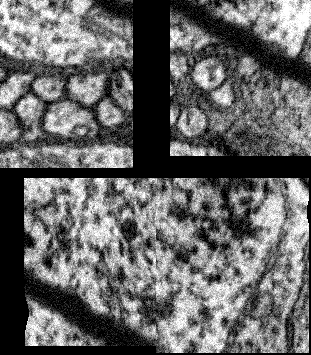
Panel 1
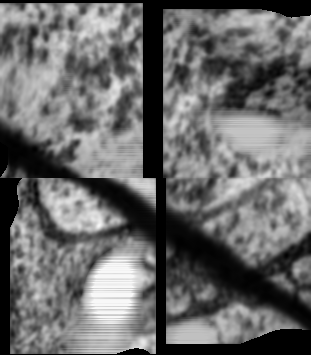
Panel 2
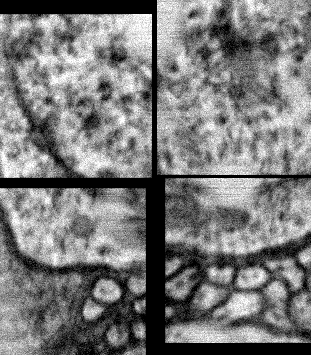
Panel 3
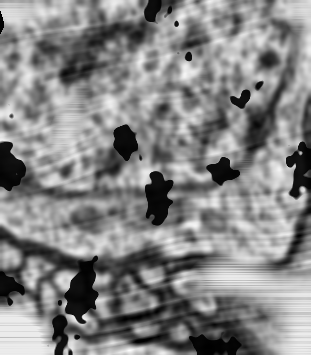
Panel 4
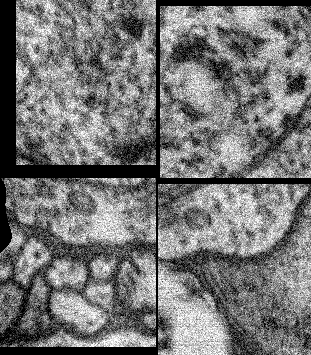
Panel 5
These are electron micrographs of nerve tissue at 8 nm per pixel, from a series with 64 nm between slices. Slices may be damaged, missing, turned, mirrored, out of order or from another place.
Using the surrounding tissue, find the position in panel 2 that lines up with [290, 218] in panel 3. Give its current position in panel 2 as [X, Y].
[286, 223]

